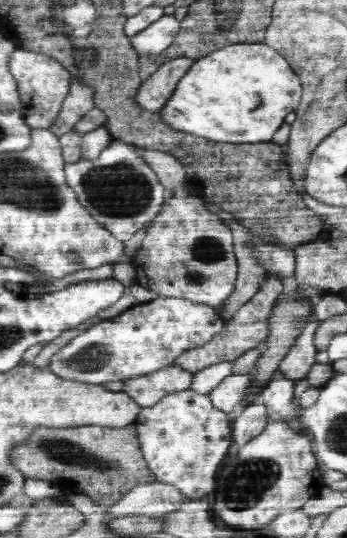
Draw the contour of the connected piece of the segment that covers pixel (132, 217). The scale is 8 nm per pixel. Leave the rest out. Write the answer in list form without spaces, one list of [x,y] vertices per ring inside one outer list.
[[[113,140],[96,160],[82,158],[77,163],[66,163],[65,176],[66,183],[73,188],[86,211],[122,242],[153,221],[168,193],[155,171],[142,158],[140,150],[122,140]]]

